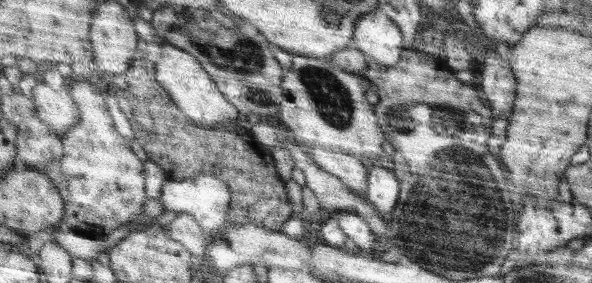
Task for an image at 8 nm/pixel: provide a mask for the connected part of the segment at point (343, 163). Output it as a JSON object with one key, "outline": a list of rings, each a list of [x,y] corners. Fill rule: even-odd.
{"outline":[[[305,147],[311,159],[323,170],[337,176],[349,189],[365,198],[368,170],[360,157],[321,147]]]}

